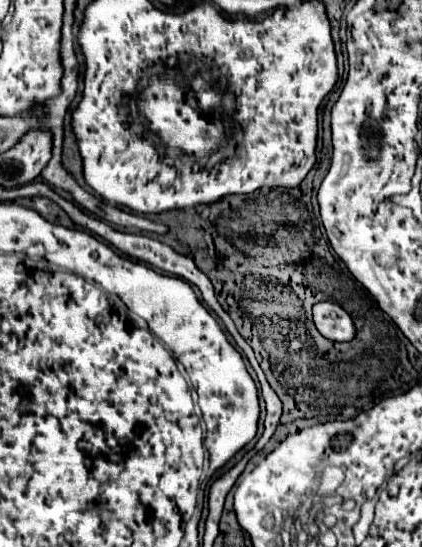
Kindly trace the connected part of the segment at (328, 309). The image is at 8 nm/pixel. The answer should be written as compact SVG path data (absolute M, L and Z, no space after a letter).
M318 302L312 308L314 326L318 332L334 342L348 342L354 338L356 330L352 324L352 318L344 308L340 308L334 302Z

